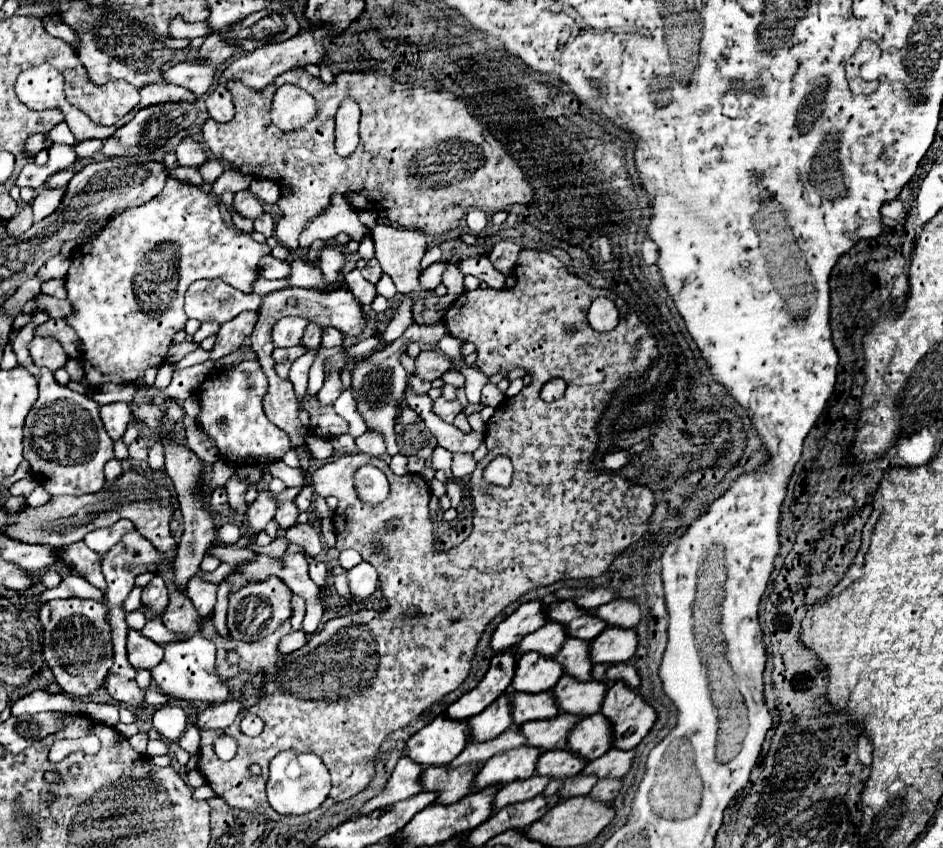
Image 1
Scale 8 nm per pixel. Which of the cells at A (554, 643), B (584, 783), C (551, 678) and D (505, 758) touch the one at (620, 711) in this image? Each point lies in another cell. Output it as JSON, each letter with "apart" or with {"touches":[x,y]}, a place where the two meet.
{"A":"apart","B":"apart","C":"apart","D":"apart"}

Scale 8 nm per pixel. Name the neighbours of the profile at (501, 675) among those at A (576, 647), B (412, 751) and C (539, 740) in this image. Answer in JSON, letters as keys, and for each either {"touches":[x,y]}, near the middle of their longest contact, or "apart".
{"A":"apart","B":{"touches":[453,717]},"C":"apart"}

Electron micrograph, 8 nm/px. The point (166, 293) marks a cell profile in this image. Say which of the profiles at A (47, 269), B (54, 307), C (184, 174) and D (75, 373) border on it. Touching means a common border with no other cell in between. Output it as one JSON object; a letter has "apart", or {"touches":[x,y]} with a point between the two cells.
{"A":{"touches":[68,268]},"B":{"touches":[71,306]},"C":{"touches":[186,184]},"D":{"touches":[83,367]}}

